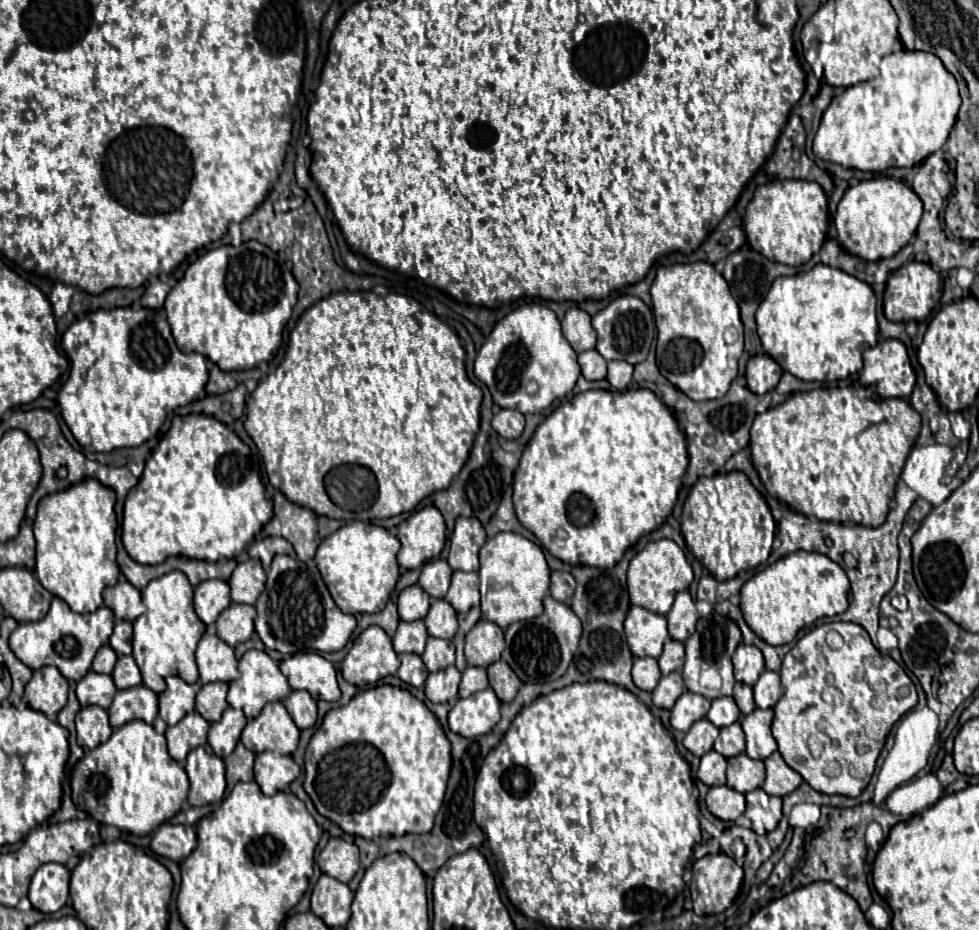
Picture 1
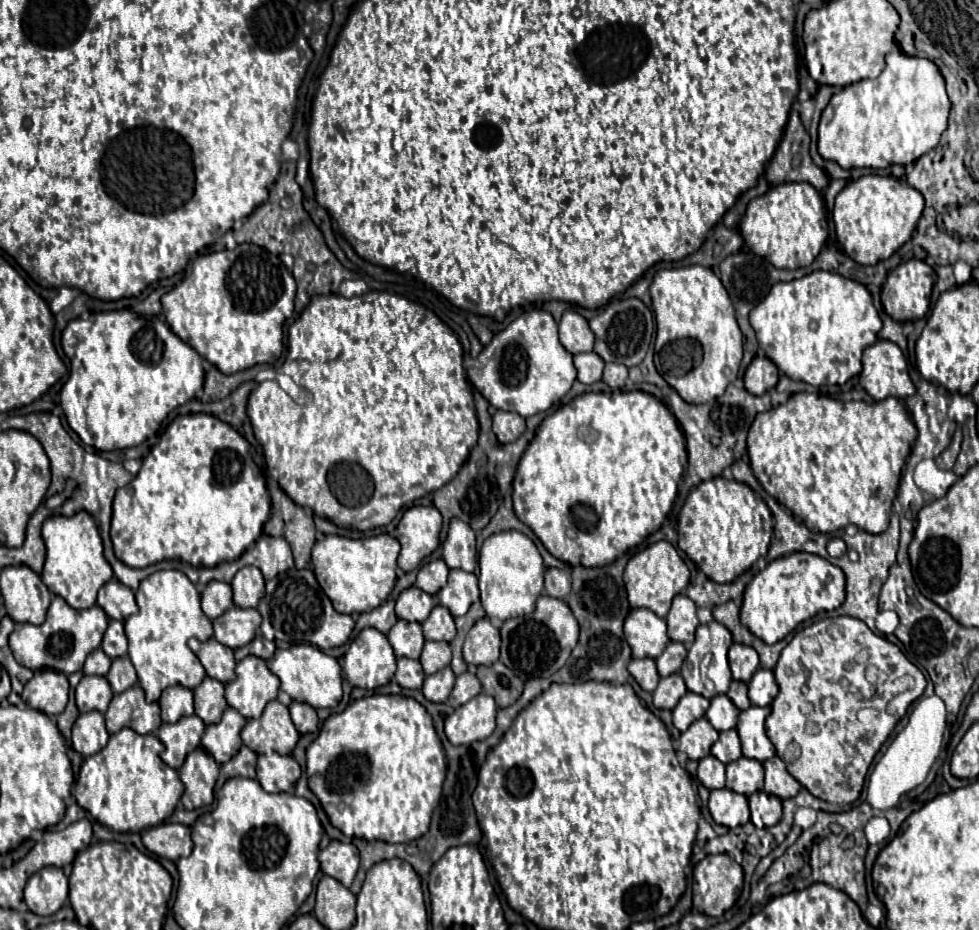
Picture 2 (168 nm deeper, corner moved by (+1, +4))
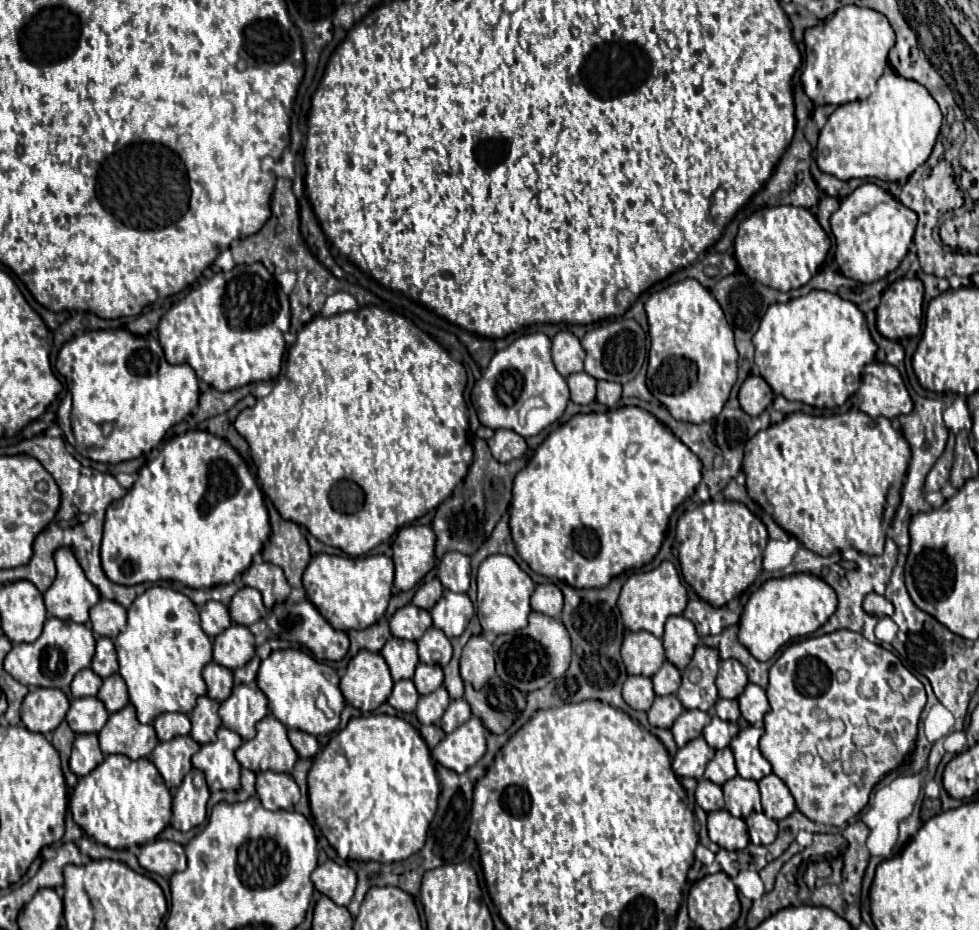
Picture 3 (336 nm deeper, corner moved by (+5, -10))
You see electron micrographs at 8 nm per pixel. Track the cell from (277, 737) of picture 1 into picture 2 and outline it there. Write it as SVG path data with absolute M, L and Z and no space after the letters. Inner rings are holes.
M270 701L258 719L248 719L242 729L242 741L254 753L276 751L290 755L300 733L296 731L288 707L280 701Z

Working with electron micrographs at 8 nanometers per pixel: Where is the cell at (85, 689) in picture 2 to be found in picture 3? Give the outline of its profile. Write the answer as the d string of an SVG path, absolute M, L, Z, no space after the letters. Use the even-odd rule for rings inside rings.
M96 697L74 699L66 713L66 723L74 733L98 733L106 721L108 711Z

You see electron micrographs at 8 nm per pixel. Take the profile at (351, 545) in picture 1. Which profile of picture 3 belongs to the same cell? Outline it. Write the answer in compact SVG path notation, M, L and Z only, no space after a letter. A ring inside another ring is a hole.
M314 555L304 571L302 583L308 601L328 619L334 629L366 629L374 625L388 607L394 581L394 563L386 555L368 557L340 557L340 555Z

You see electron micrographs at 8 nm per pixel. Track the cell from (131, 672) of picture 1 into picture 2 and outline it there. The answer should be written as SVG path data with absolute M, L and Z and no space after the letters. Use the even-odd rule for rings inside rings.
M130 657L112 659L112 667L110 667L106 679L112 685L114 693L122 693L124 689L136 685L138 683L138 675L134 671L134 665L132 665Z

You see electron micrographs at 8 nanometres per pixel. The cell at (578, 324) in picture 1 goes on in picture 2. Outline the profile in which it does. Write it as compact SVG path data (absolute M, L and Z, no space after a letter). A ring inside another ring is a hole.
M574 309L564 311L562 319L560 319L560 343L572 353L584 353L584 351L592 351L594 347L594 333L588 327L588 321L578 315Z

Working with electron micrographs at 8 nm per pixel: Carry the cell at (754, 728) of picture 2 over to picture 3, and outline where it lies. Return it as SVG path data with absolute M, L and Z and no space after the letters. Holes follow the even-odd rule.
M744 727L736 739L732 739L730 749L736 759L736 769L742 779L754 779L760 781L762 777L772 773L770 763L764 759L764 755L758 749L758 741L762 737L762 727Z

